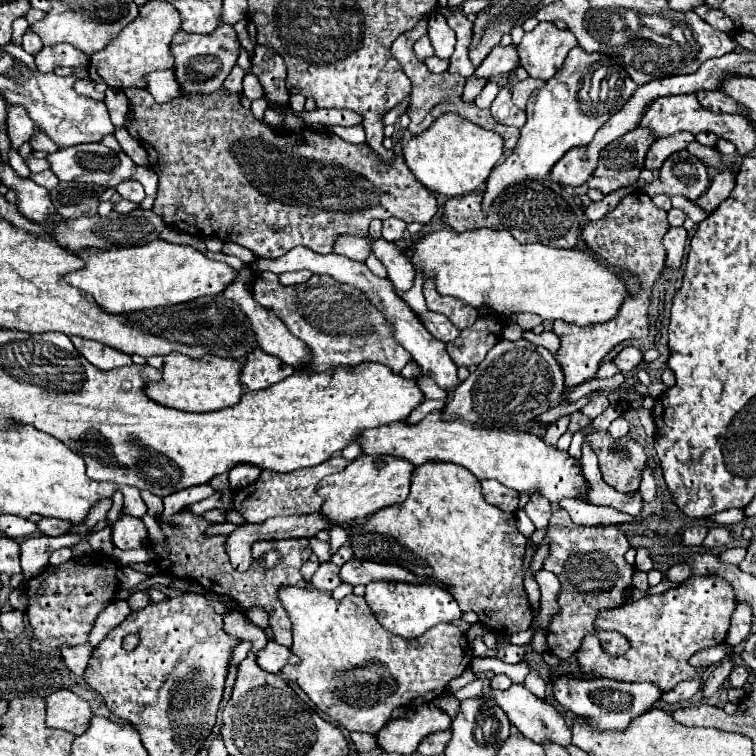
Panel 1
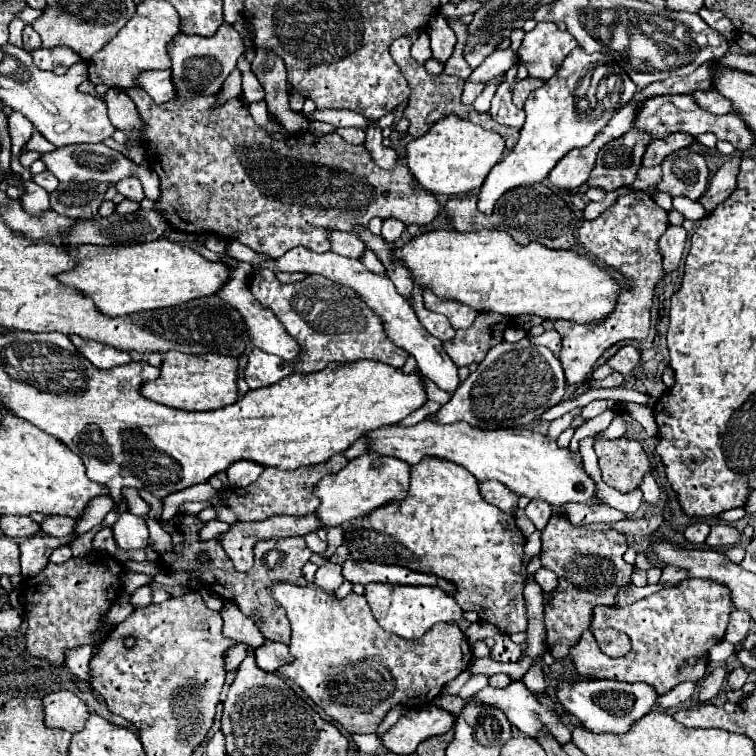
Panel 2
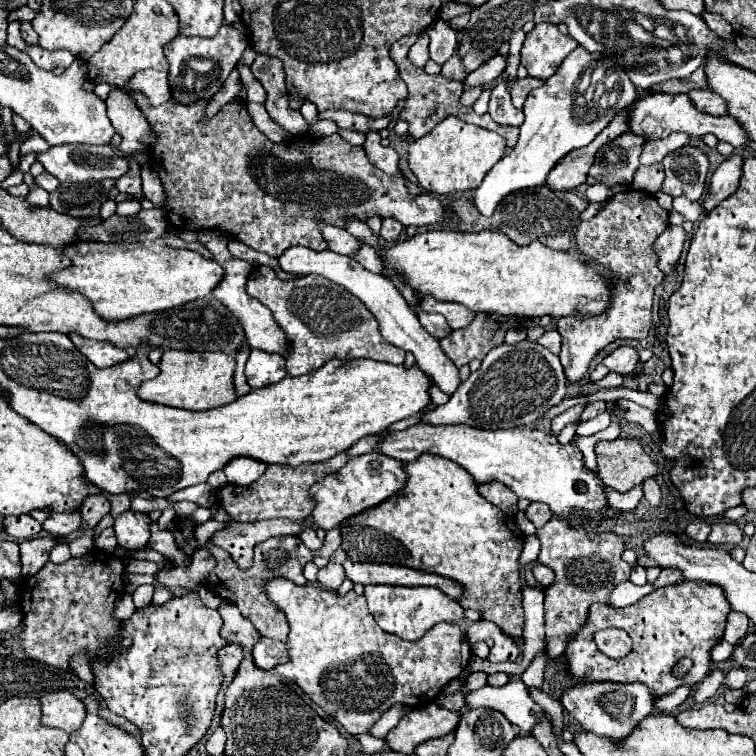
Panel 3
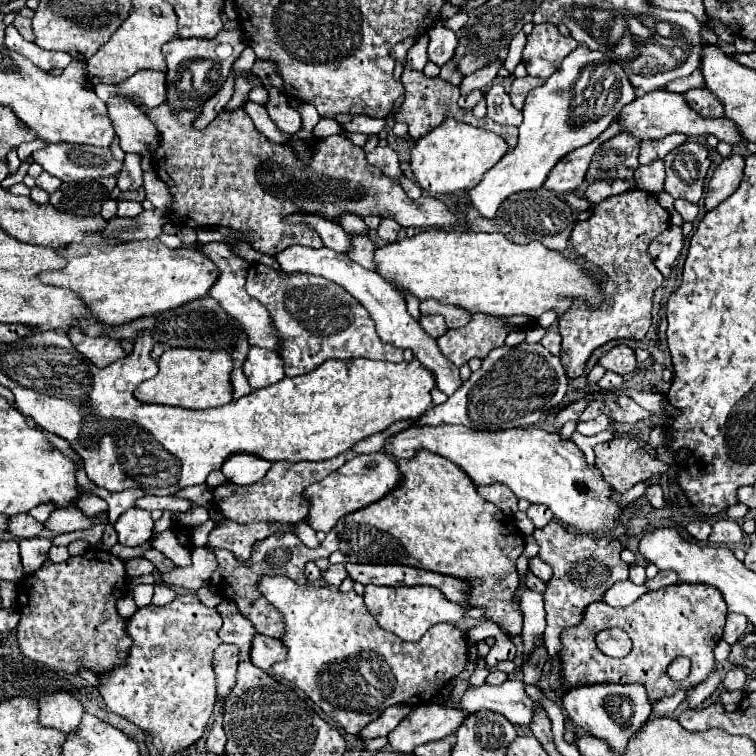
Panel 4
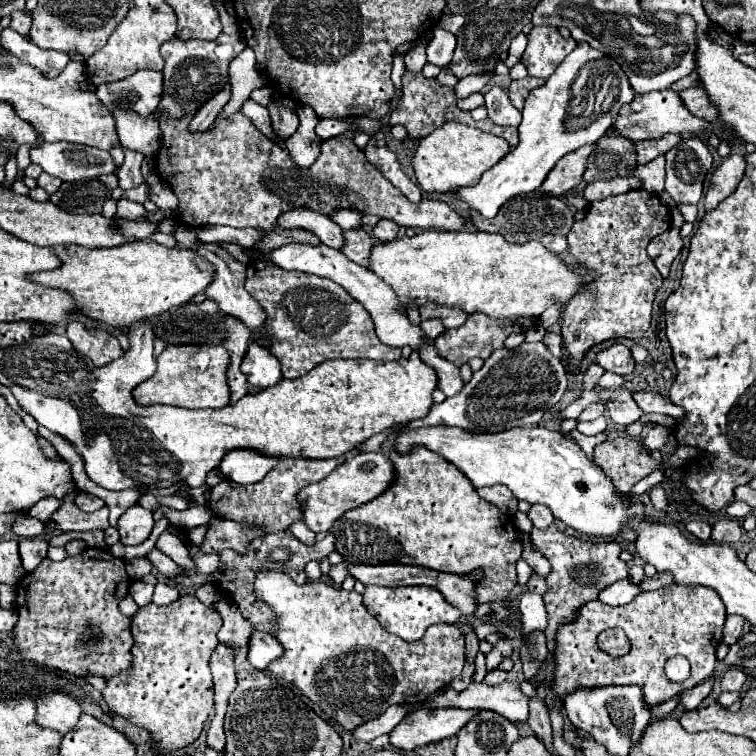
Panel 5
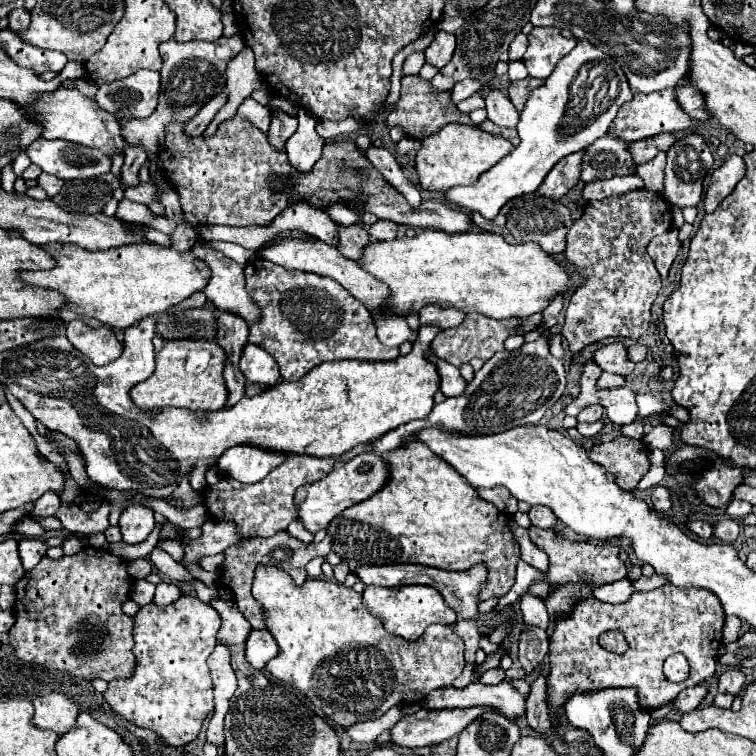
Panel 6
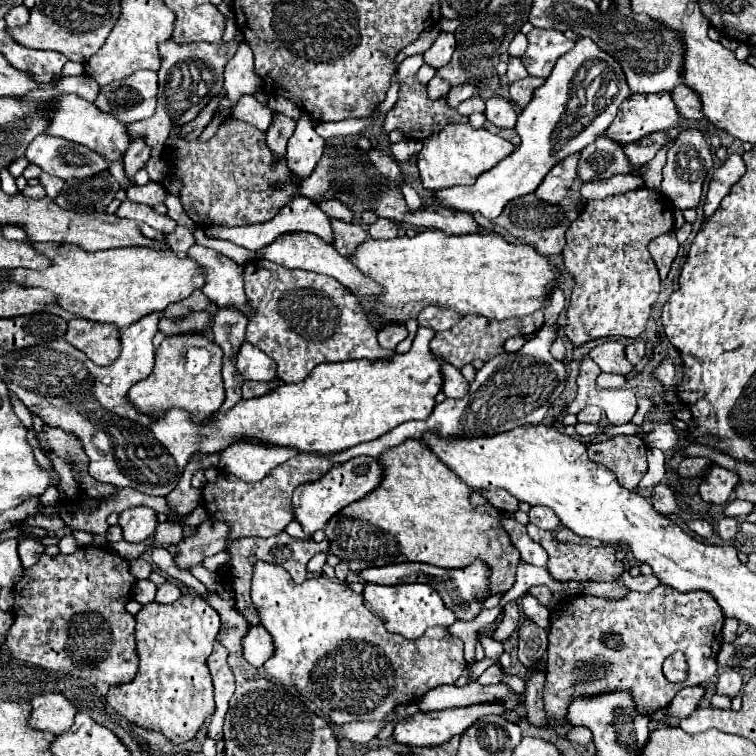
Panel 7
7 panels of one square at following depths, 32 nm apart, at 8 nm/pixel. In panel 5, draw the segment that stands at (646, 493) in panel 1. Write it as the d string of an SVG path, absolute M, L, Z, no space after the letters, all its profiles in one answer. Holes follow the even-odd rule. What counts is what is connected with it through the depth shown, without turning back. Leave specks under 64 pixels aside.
M652 486L650 490L652 490L652 494L648 492L648 496L650 496L650 500L652 500L654 508L658 508L658 510L664 510L664 508L668 506L668 500L666 500L666 492L664 492L660 486Z

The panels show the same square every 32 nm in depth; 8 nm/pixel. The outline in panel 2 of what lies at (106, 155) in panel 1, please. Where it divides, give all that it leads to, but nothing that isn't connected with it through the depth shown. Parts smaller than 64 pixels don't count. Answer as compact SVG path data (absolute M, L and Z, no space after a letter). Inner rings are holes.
M76 144L76 146L56 148L54 152L44 154L42 160L46 162L46 168L62 182L68 182L68 180L74 180L74 182L110 182L114 186L122 178L136 176L144 186L146 198L158 200L158 194L160 194L160 188L158 188L160 182L158 182L158 174L154 170L150 170L148 166L134 164L128 156L108 148L104 144Z

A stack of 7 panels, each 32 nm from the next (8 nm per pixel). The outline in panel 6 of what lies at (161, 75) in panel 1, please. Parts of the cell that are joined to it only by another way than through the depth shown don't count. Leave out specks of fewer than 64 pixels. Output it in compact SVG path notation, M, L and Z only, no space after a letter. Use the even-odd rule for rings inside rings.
M138 70L128 78L102 84L96 102L116 118L148 118L158 104L160 74L154 70Z

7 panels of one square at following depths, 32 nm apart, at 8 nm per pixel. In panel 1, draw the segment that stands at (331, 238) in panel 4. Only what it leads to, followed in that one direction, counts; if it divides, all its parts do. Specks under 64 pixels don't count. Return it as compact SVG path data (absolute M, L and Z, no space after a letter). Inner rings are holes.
M340 236L334 244L334 252L354 258L358 262L364 262L366 256L372 252L372 246L366 238L356 238L356 236Z

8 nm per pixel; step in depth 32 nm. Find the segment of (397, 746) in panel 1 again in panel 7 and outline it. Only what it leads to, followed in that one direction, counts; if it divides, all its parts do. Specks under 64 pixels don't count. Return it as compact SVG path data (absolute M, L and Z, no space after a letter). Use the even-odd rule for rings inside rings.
M474 704L466 708L452 708L452 710L438 710L438 712L416 712L412 716L398 720L392 736L398 744L404 744L404 746L438 746L438 744L448 742L452 736L464 732L464 728L472 726L480 716L486 716L486 714L500 714L508 718L510 722L516 722L518 718L526 716L526 710L522 706L516 712L506 712L506 708L502 708L500 704Z

